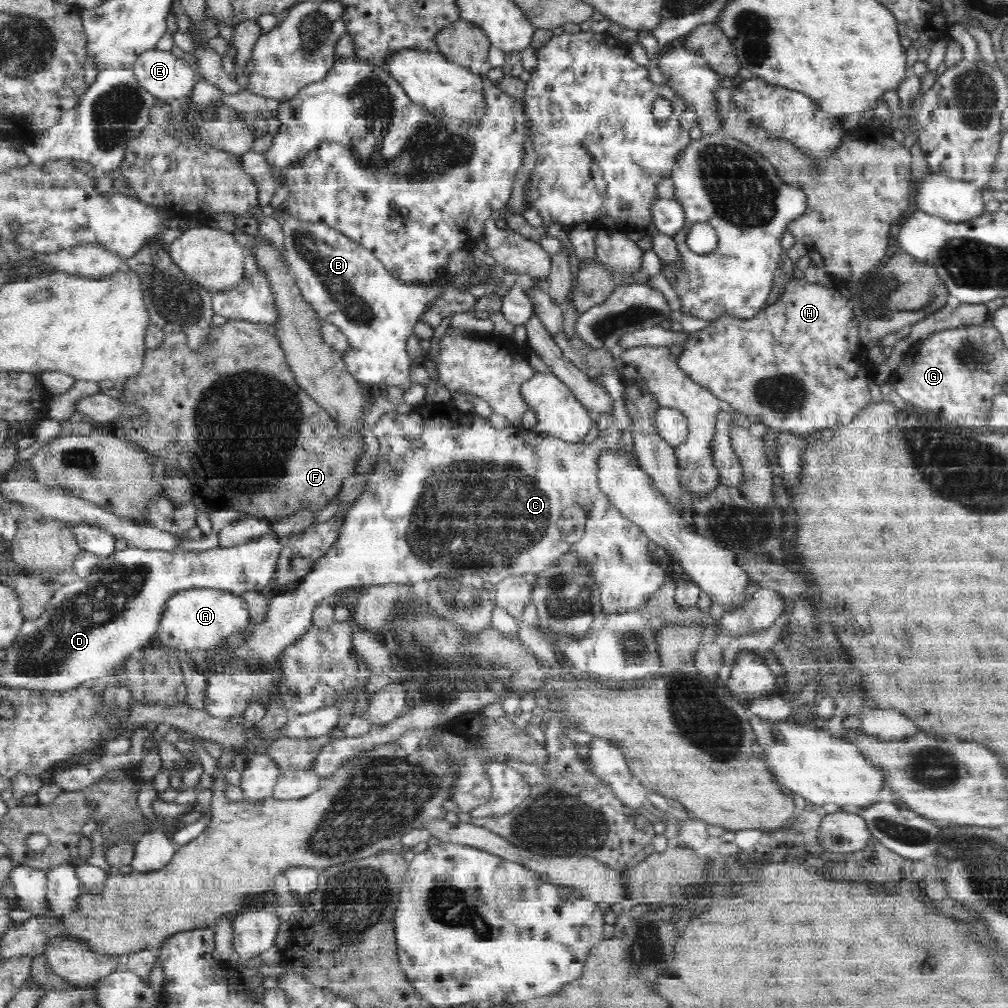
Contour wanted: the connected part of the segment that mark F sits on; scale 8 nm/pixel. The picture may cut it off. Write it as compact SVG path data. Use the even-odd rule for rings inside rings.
M232 321L220 326L212 326L209 328L206 344L200 346L198 350L192 348L190 340L187 340L186 333L166 333L164 335L162 346L156 350L147 350L144 355L142 370L128 377L124 388L122 388L122 396L124 400L136 400L136 404L144 404L144 408L148 408L148 412L143 412L144 416L138 415L136 420L120 420L115 421L120 436L126 436L127 440L135 441L140 448L147 448L152 456L160 456L164 459L166 467L176 467L178 464L178 454L184 454L192 460L192 464L196 464L196 456L198 462L204 466L204 470L184 470L182 474L188 474L188 478L194 484L194 496L200 497L206 506L216 509L232 509L246 516L256 517L270 520L282 520L290 514L294 514L296 510L322 510L328 504L328 501L338 496L341 489L341 481L354 474L358 456L362 454L362 450L366 445L362 442L362 438L355 432L347 432L343 428L343 424L339 424L335 417L332 417L327 409L322 408L300 385L295 381L294 373L291 371L285 353L281 349L280 342L276 338L276 327L270 324L262 324L261 322L248 321Z

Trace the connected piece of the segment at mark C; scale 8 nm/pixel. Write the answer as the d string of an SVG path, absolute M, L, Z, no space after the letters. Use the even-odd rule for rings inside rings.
M391 411L382 414L375 424L376 426L372 428L372 434L374 434L379 442L379 455L377 456L376 466L374 466L373 471L367 476L367 483L365 484L362 496L359 496L355 500L354 504L350 506L350 510L346 510L347 513L343 520L342 531L339 532L339 539L336 540L335 546L333 546L331 551L323 559L320 559L316 563L316 566L312 568L312 572L304 578L304 583L300 584L300 588L296 588L294 592L280 593L269 600L269 610L263 617L265 620L253 629L252 634L246 638L246 642L242 642L236 648L230 648L230 652L224 652L226 659L244 661L250 669L260 669L260 671L265 671L266 669L268 671L272 670L272 662L274 662L275 658L287 646L297 641L313 626L312 616L314 616L316 607L331 599L339 591L358 588L360 586L393 583L398 586L404 584L413 586L418 582L431 581L435 578L443 577L449 578L455 584L461 584L464 578L469 575L479 576L484 582L489 582L496 586L496 584L505 580L508 576L524 576L529 573L537 576L540 572L546 571L550 566L553 566L557 559L562 559L564 554L571 554L573 552L578 555L578 560L581 560L582 568L587 568L589 572L592 572L593 580L595 580L598 592L600 593L603 613L622 614L622 612L627 611L641 611L646 606L650 596L662 588L666 583L667 577L671 575L669 570L662 570L658 564L650 562L650 560L656 560L657 558L655 556L648 557L650 540L646 536L646 533L626 518L615 506L610 506L611 501L600 490L599 481L597 480L599 456L604 451L618 450L621 446L618 444L620 442L621 430L617 429L614 425L600 431L599 437L587 445L560 440L560 437L556 436L544 434L538 436L538 434L532 434L532 438L530 438L534 442L534 446L532 446L528 442L522 442L518 436L512 436L506 430L494 430L488 424L488 420L480 418L478 414L474 415L474 418L470 418L468 414L458 416L458 414L448 414L446 412L446 420L444 420L442 414L440 416L438 414L430 414L430 426L428 426L428 420L424 420L424 416L420 416L420 414L412 414L411 412L401 414L397 411ZM412 440L422 440L424 446L419 449L412 449L410 448L410 442ZM570 506L578 506L578 508L582 508L586 512L584 534L582 539L574 545L567 544L562 540L560 530L556 526L556 522L560 520L562 510Z

